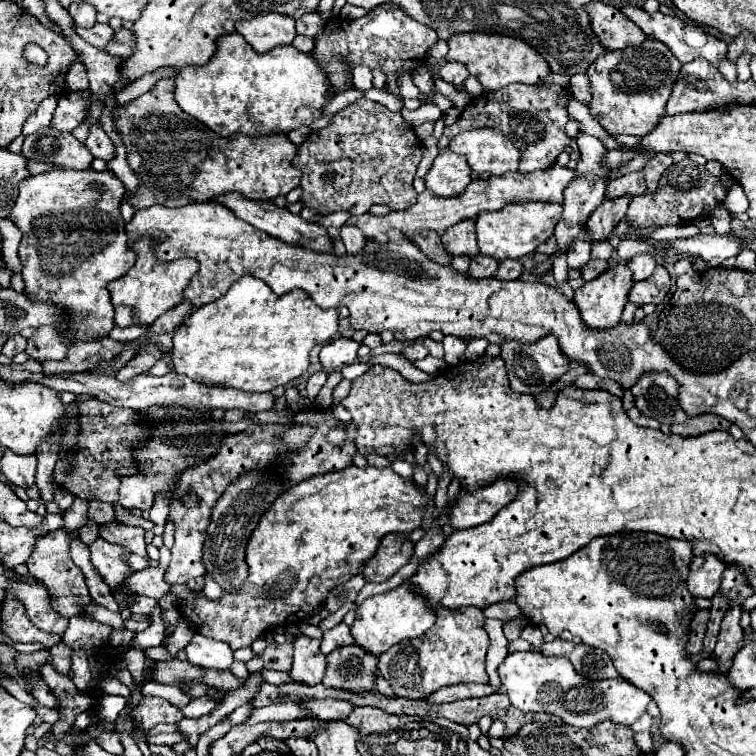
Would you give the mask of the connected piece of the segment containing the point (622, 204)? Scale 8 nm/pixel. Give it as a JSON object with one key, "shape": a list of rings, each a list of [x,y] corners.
{"shape":[[[623,195],[619,199],[603,199],[603,203],[589,215],[587,229],[593,235],[593,241],[603,241],[609,237],[613,227],[625,217],[631,197]]]}

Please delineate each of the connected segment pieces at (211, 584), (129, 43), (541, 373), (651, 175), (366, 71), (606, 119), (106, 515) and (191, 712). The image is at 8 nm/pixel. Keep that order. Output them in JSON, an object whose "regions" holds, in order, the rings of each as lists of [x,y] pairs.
{"regions":[[[[203,575],[203,577],[205,577],[205,589],[203,589],[205,597],[211,601],[219,601],[223,597],[223,589],[209,575]]],[[[119,27],[115,31],[115,37],[105,47],[105,53],[121,59],[121,57],[129,55],[129,49],[133,49],[133,33],[129,29],[125,29],[125,27]]],[[[543,337],[543,341],[537,341],[537,345],[533,347],[521,345],[519,341],[505,341],[505,345],[501,345],[501,359],[505,361],[511,379],[511,389],[523,395],[541,395],[547,387],[559,381],[563,373],[569,371],[569,361],[559,351],[555,337]]],[[[655,155],[653,159],[647,161],[647,165],[643,167],[643,173],[645,173],[645,183],[647,183],[647,191],[651,189],[657,189],[657,183],[659,183],[659,177],[661,173],[673,163],[671,155]]],[[[366,65],[355,67],[352,74],[354,87],[362,91],[367,91],[373,87],[373,75],[371,69]]],[[[647,39],[645,45],[637,45],[633,49],[623,49],[623,51],[611,51],[603,57],[599,57],[593,65],[589,65],[587,69],[587,77],[589,77],[589,87],[591,87],[591,105],[589,105],[589,113],[599,121],[599,125],[611,133],[611,135],[637,135],[643,137],[645,133],[649,133],[657,121],[661,117],[665,117],[665,105],[669,99],[669,93],[673,89],[673,81],[677,81],[677,73],[681,69],[681,61],[677,61],[673,57],[673,53],[669,53],[667,45],[661,45],[655,39]]],[[[91,501],[89,519],[95,521],[97,525],[109,525],[109,523],[113,523],[113,507],[103,501]]],[[[215,691],[213,695],[205,695],[205,697],[193,699],[193,701],[183,709],[183,715],[185,715],[185,717],[191,717],[191,719],[199,719],[199,717],[203,717],[203,715],[207,715],[207,713],[211,713],[211,711],[215,709],[217,699],[219,699],[217,691]]]]}

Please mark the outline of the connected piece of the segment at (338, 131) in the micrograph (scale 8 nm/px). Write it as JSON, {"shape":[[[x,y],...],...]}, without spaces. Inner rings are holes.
{"shape":[[[357,99],[349,107],[337,111],[325,129],[311,133],[297,149],[293,165],[303,171],[301,201],[313,207],[319,215],[335,211],[351,211],[355,217],[367,213],[371,205],[387,205],[393,211],[409,209],[417,203],[413,177],[421,161],[421,145],[413,127],[405,119],[395,119],[395,113],[369,99]]]}

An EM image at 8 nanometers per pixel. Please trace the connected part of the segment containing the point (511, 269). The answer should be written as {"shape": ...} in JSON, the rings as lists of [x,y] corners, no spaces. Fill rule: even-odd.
{"shape":[[[501,261],[501,269],[497,269],[499,279],[519,279],[523,275],[521,261]]]}

